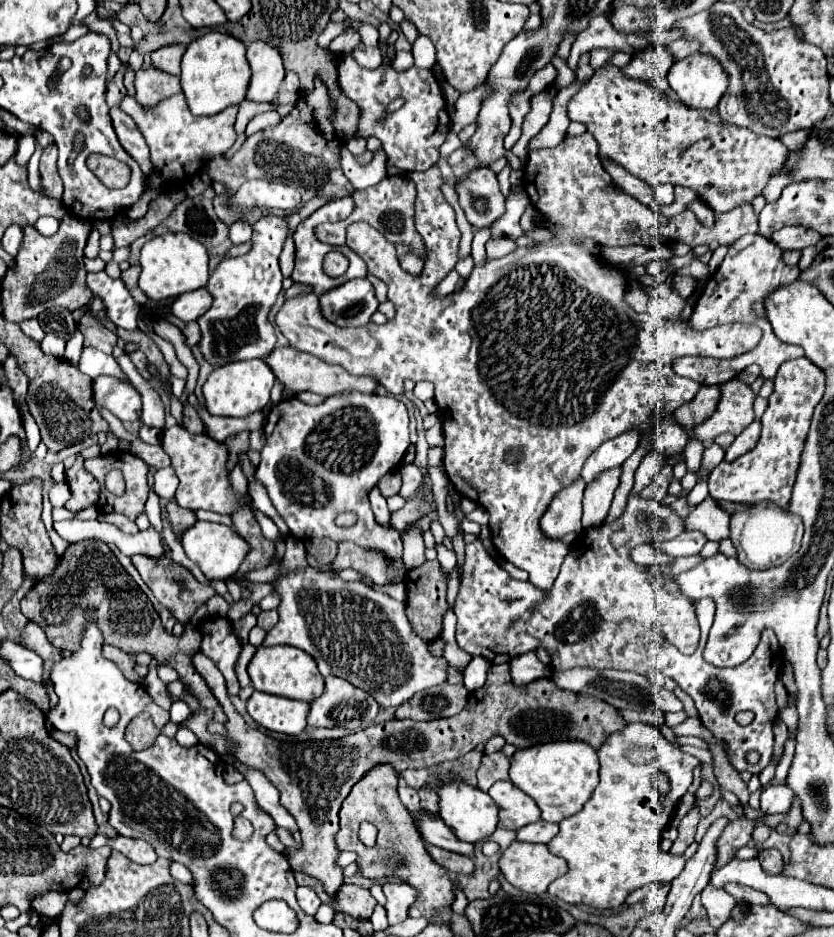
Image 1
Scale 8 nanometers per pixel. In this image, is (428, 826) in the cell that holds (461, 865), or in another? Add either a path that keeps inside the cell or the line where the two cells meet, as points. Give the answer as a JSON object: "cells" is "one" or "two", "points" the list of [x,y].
{"cells":"two","points":[[427,845],[431,844],[440,847],[441,849],[446,849],[447,851],[458,853],[459,855],[474,858]]}

